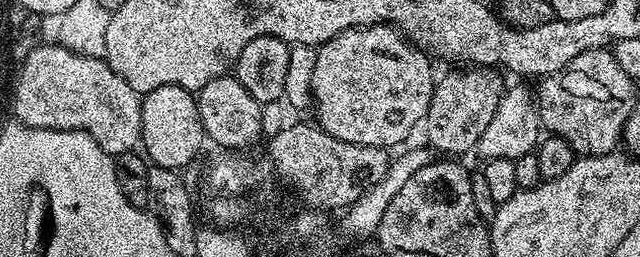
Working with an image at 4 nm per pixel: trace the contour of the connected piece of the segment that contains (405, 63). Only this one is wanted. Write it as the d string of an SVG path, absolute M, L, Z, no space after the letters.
M389 24L344 30L318 48L316 70L312 70L310 94L313 111L318 111L318 127L332 134L332 138L340 138L344 142L393 149L393 144L408 139L410 131L426 119L428 102L432 102L436 83L430 63L432 60L427 53L415 48L397 28L391 28Z

